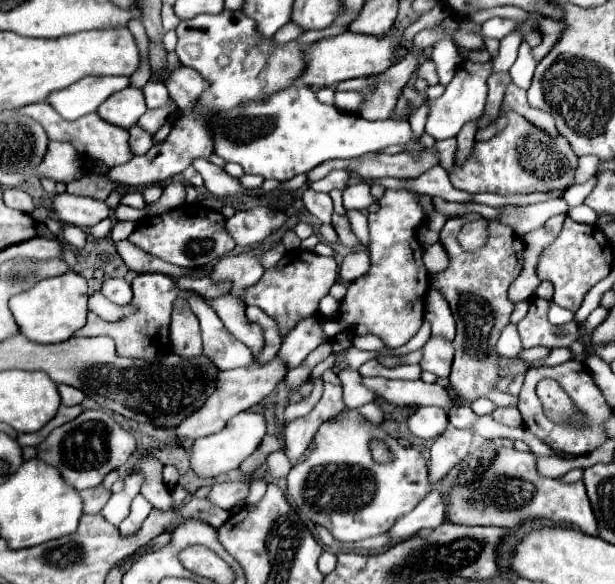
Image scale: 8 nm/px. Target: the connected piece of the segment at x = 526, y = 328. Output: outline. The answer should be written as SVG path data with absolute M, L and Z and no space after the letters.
M532 299L528 315L518 323L518 333L524 347L570 347L574 341L578 341L580 325L578 323L566 323L562 329L568 333L564 339L556 337L558 327L548 321L548 301L546 299Z

